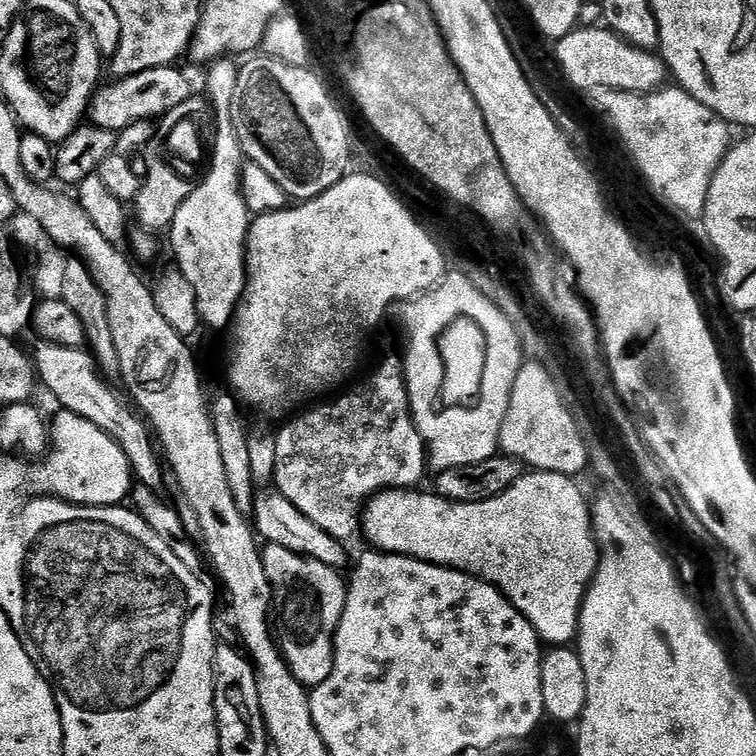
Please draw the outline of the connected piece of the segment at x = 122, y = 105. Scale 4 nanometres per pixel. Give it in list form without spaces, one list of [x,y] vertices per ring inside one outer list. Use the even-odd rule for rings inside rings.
[[[180,66],[142,70],[140,74],[122,76],[111,82],[113,84],[105,83],[92,97],[90,120],[99,128],[105,128],[117,134],[139,120],[151,121],[152,116],[163,117],[165,112],[182,106],[194,96],[192,80],[180,69]]]

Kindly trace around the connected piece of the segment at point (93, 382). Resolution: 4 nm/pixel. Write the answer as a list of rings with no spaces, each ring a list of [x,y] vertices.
[[[40,342],[37,345],[36,356],[34,352],[34,367],[43,387],[45,384],[56,395],[59,407],[94,422],[94,426],[101,428],[107,436],[114,437],[122,446],[128,461],[132,463],[135,479],[150,488],[159,489],[160,483],[164,480],[166,464],[158,451],[157,441],[149,425],[137,413],[136,417],[116,397],[115,390],[108,385],[111,383],[102,375],[92,352],[84,348],[63,348],[47,342]]]

